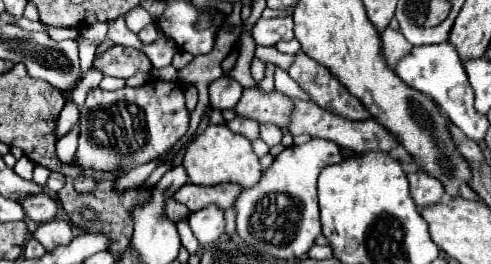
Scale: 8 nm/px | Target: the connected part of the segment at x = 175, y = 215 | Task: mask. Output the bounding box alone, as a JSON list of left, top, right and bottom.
[165,198,191,222]

